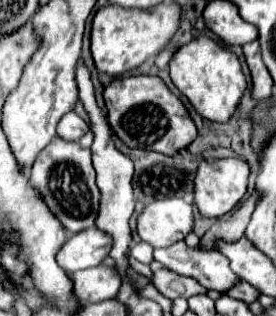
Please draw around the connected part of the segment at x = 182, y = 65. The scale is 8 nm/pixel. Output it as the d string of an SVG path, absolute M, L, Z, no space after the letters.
M194 35L188 43L176 49L168 67L172 83L190 99L204 119L226 123L226 119L232 117L246 89L246 77L236 53L206 35Z

